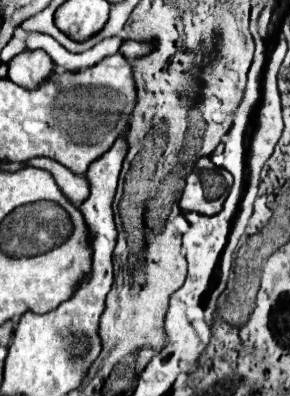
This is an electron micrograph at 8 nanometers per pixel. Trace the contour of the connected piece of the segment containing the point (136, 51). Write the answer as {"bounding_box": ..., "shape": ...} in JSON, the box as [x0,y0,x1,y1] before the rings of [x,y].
{"bounding_box":[120,40,154,58],"shape":[[[124,40],[120,46],[120,54],[126,58],[138,58],[144,56],[152,50],[154,44],[140,44],[140,42],[132,42],[132,40]]]}

